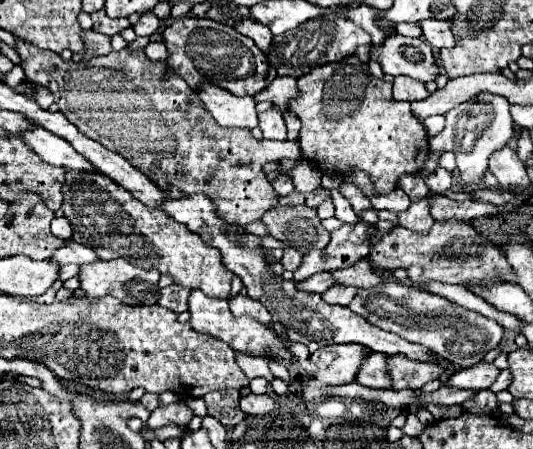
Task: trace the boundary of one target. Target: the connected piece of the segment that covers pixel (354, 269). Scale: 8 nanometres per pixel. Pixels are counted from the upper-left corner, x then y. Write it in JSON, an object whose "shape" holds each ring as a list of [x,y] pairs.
{"shape":[[[367,258],[355,262],[351,268],[335,270],[333,276],[335,276],[335,280],[339,284],[357,286],[357,288],[373,288],[373,286],[379,286],[379,284],[385,282],[383,280],[383,274],[377,272],[375,268],[371,268],[371,264],[369,264]]]}

